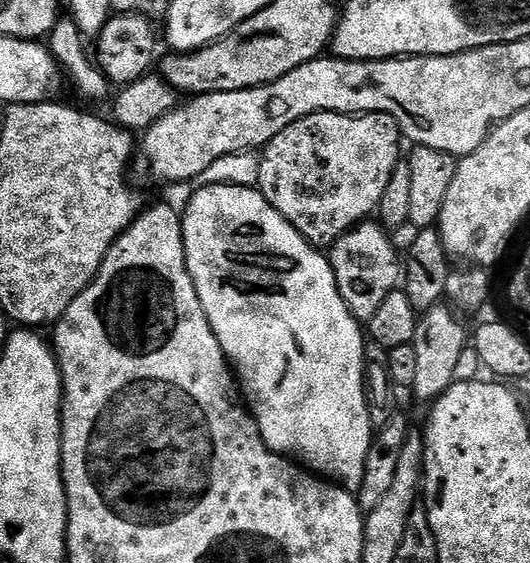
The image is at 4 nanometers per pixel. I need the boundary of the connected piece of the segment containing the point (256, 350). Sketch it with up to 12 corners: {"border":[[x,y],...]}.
{"border":[[250,185],[182,210],[263,442],[358,491],[365,333]]}

